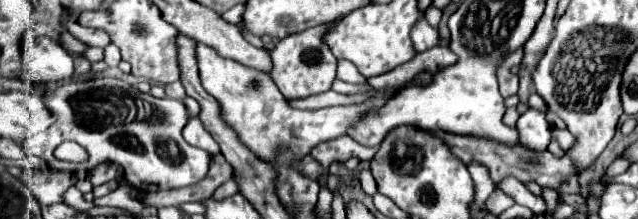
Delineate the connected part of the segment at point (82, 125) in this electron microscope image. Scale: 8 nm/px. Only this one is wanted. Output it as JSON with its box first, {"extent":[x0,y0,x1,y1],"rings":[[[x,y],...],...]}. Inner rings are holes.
{"extent":[23,77,211,193],"rings":[[[95,77],[87,81],[71,79],[49,89],[45,93],[45,105],[55,117],[55,123],[45,131],[43,137],[25,139],[23,149],[27,155],[45,159],[49,167],[89,171],[103,161],[117,161],[123,165],[125,179],[141,193],[195,185],[209,171],[211,155],[199,147],[189,145],[181,135],[181,129],[189,119],[189,113],[181,101],[155,99],[153,95],[141,93],[117,77]],[[63,141],[79,143],[87,151],[89,159],[83,163],[57,161],[53,151]],[[173,143],[179,149],[177,159],[173,159]]]}

